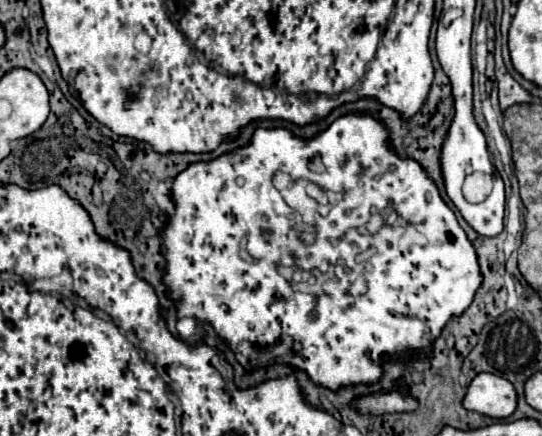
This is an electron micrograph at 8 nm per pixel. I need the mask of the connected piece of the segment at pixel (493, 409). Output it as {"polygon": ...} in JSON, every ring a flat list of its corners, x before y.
{"polygon":[[475,375,463,397,463,407,493,419,509,417,517,407,515,387,499,375]]}

